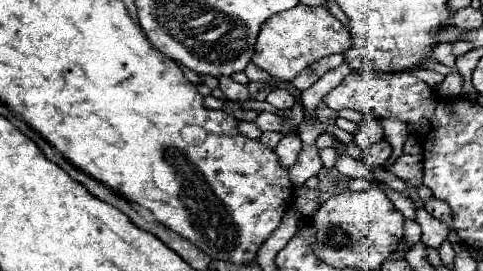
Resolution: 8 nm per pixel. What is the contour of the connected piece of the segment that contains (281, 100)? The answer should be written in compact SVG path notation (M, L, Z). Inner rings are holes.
M273 90L269 96L267 96L267 102L273 104L275 108L283 110L283 108L293 108L295 104L295 96L287 90Z

